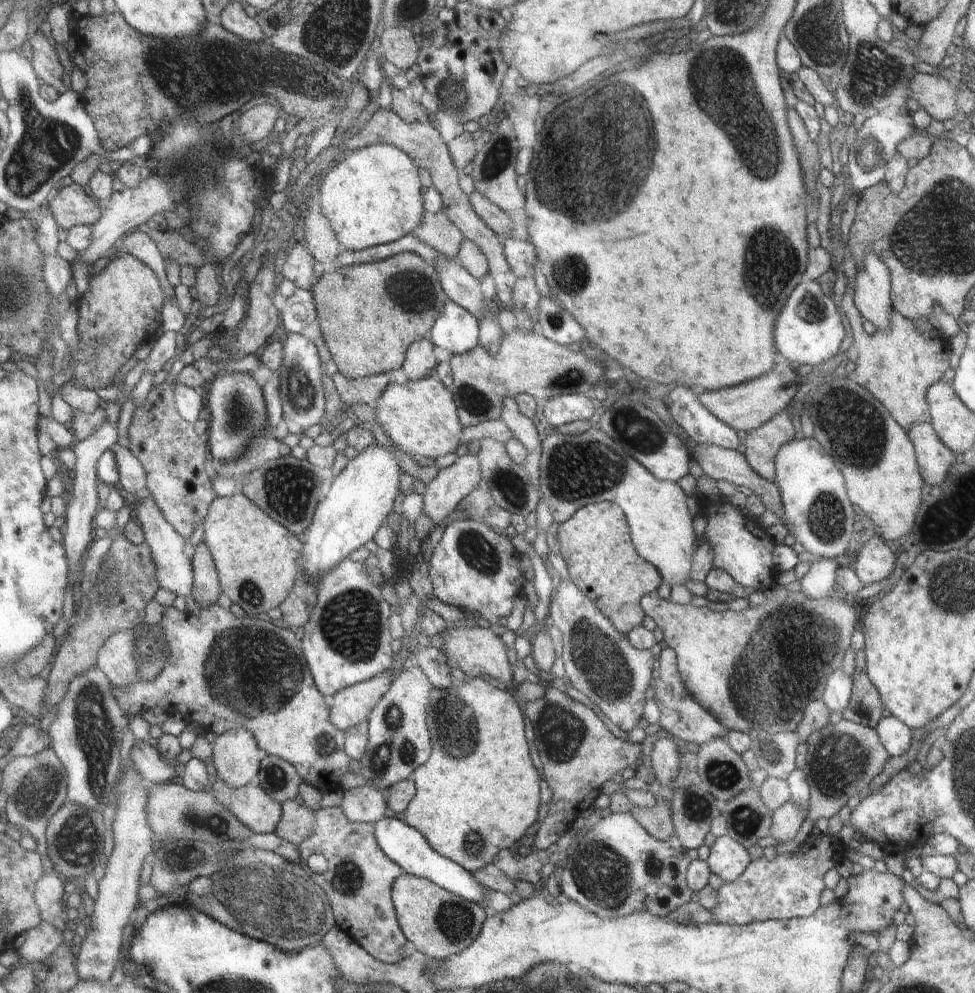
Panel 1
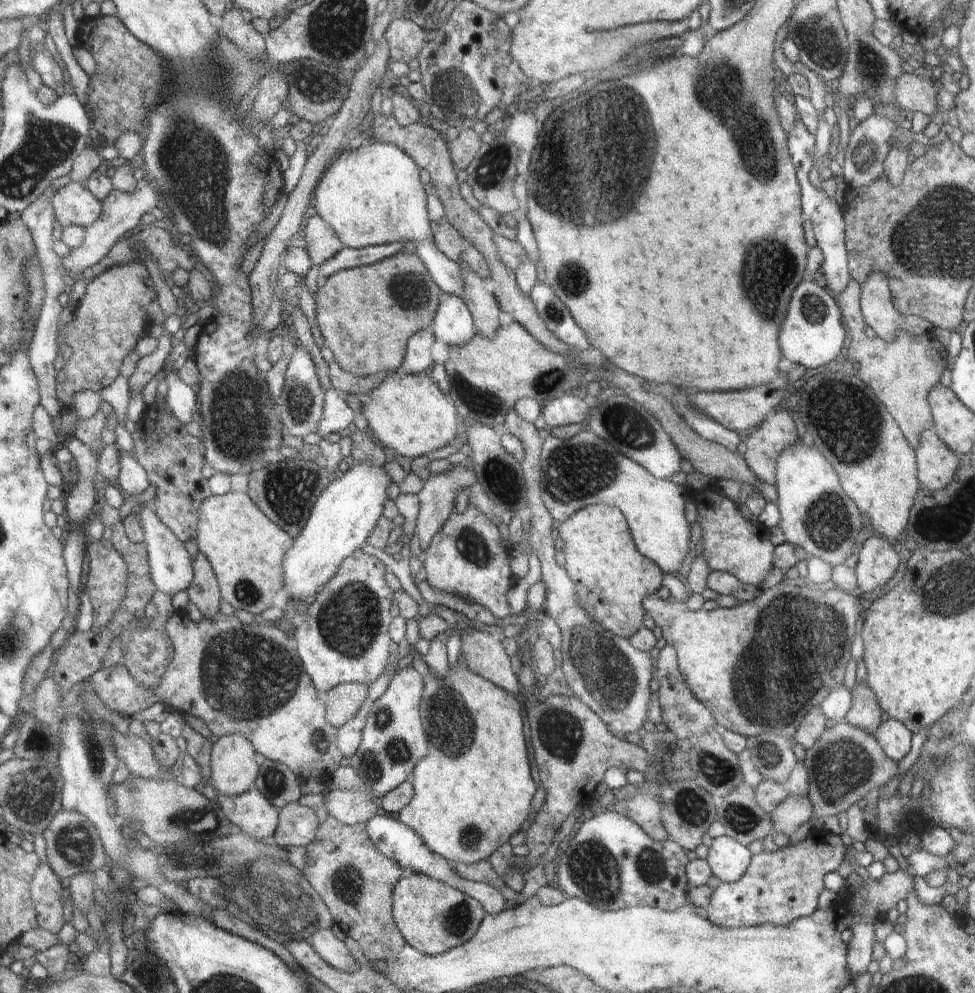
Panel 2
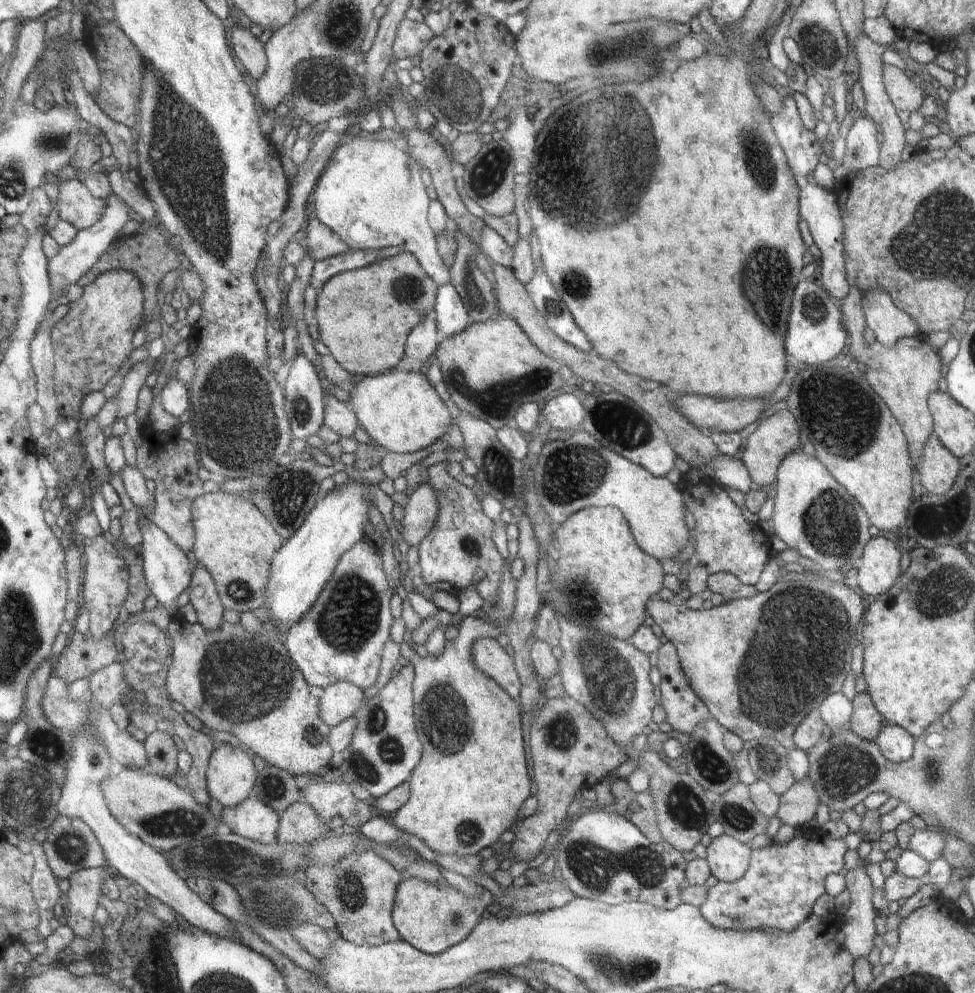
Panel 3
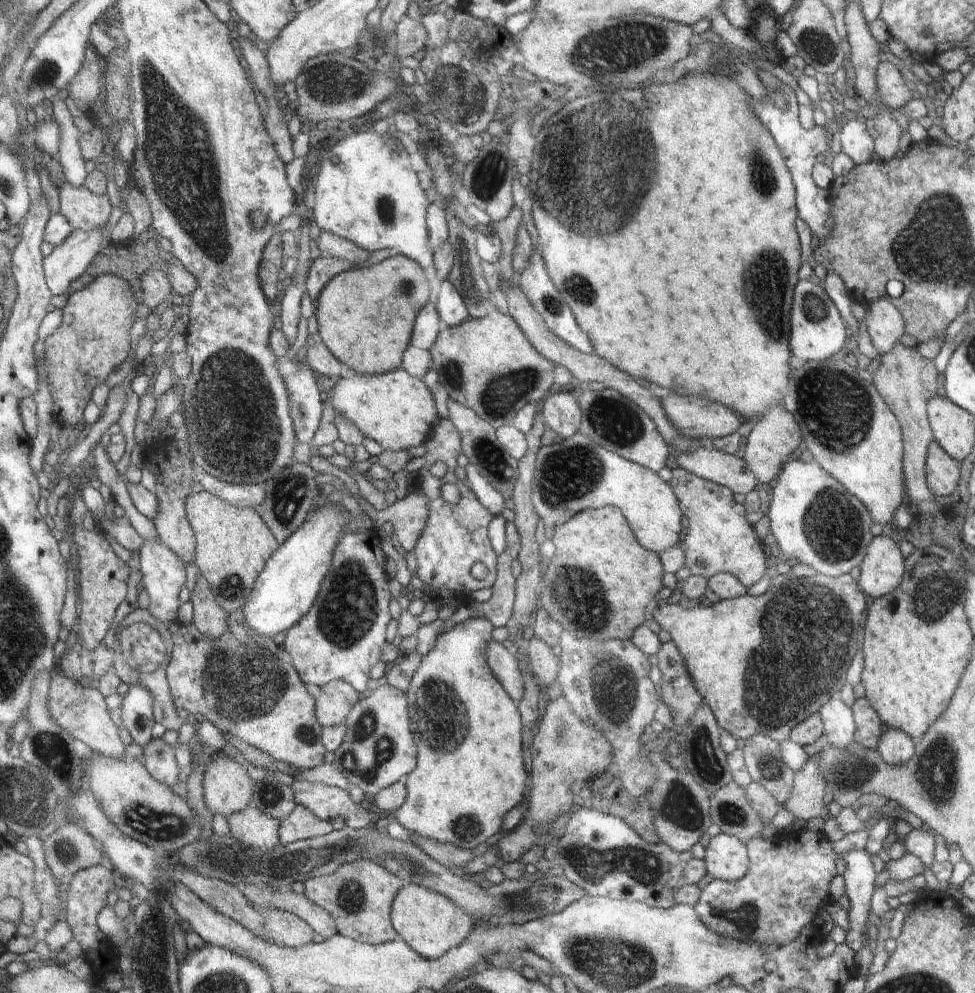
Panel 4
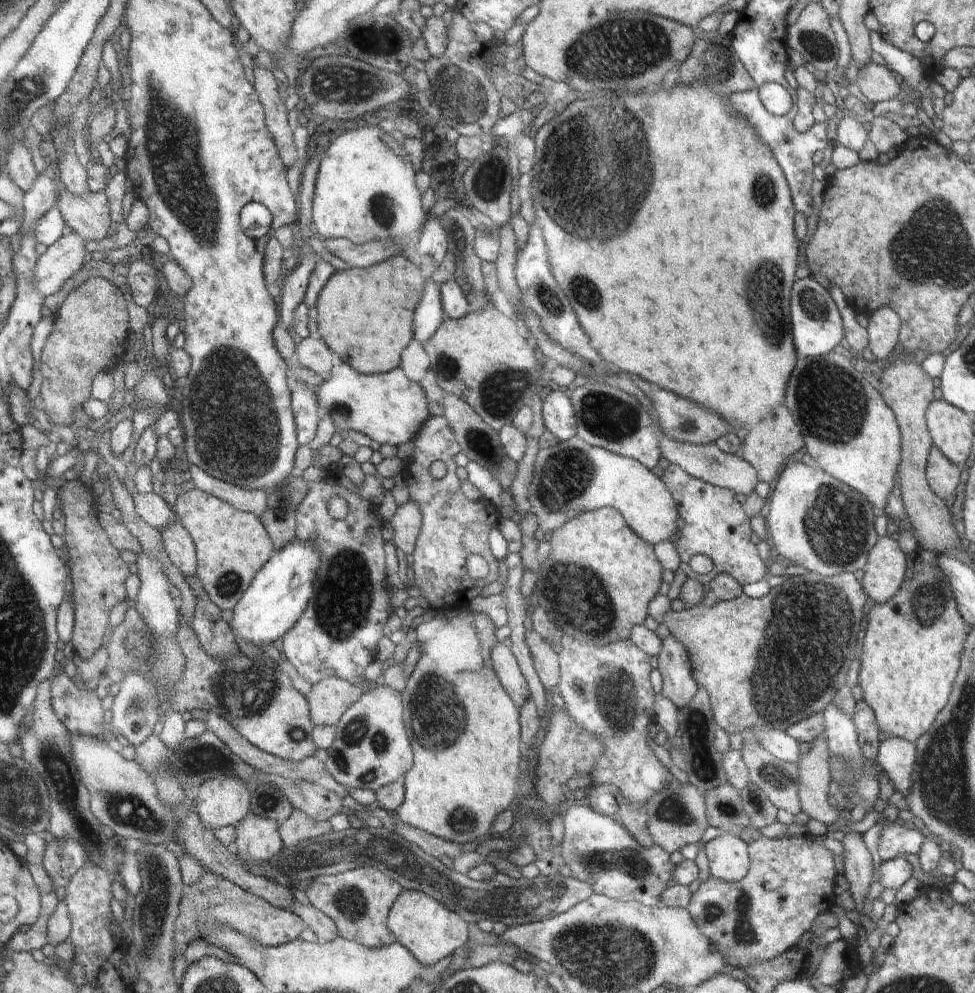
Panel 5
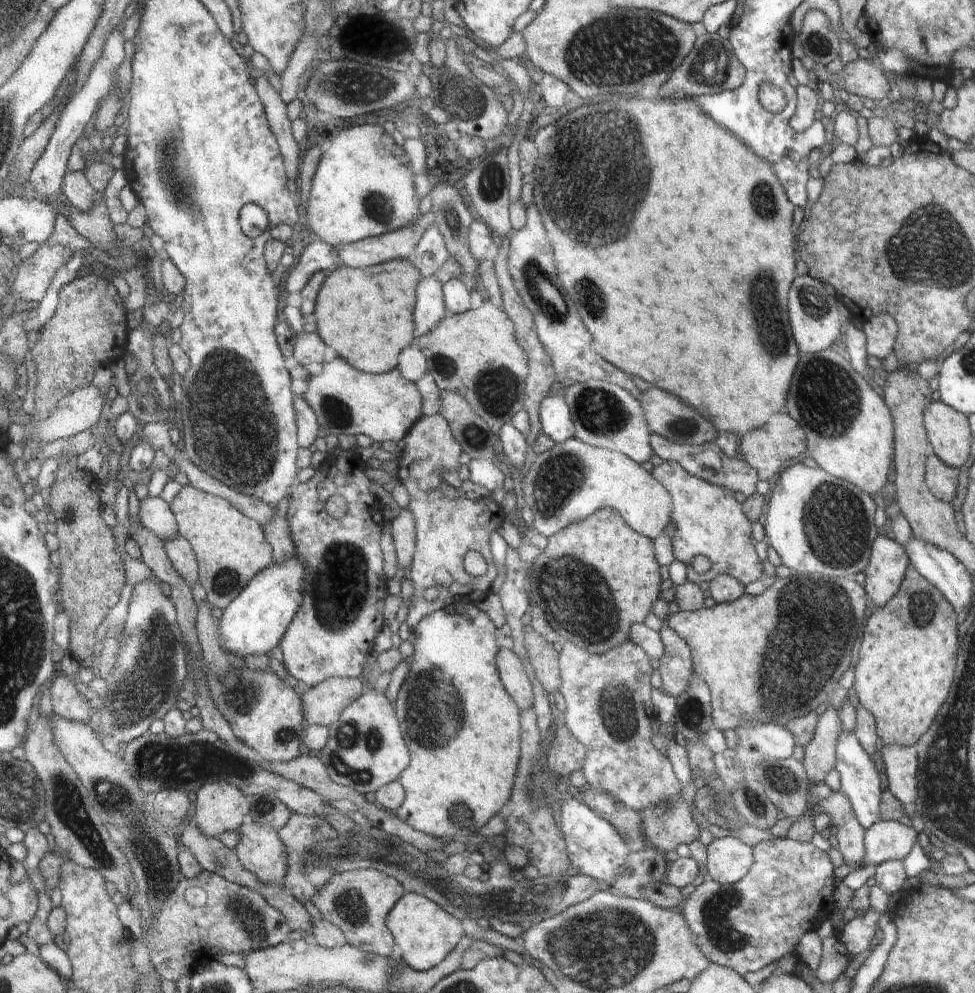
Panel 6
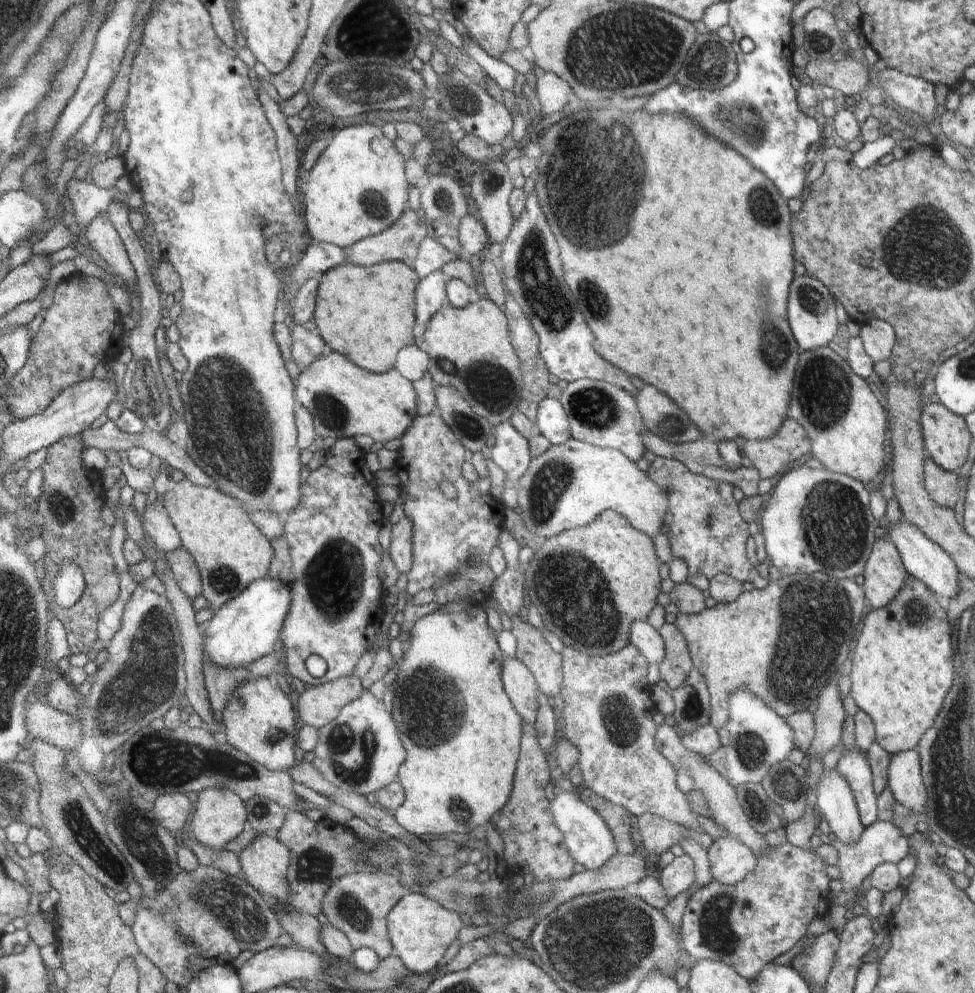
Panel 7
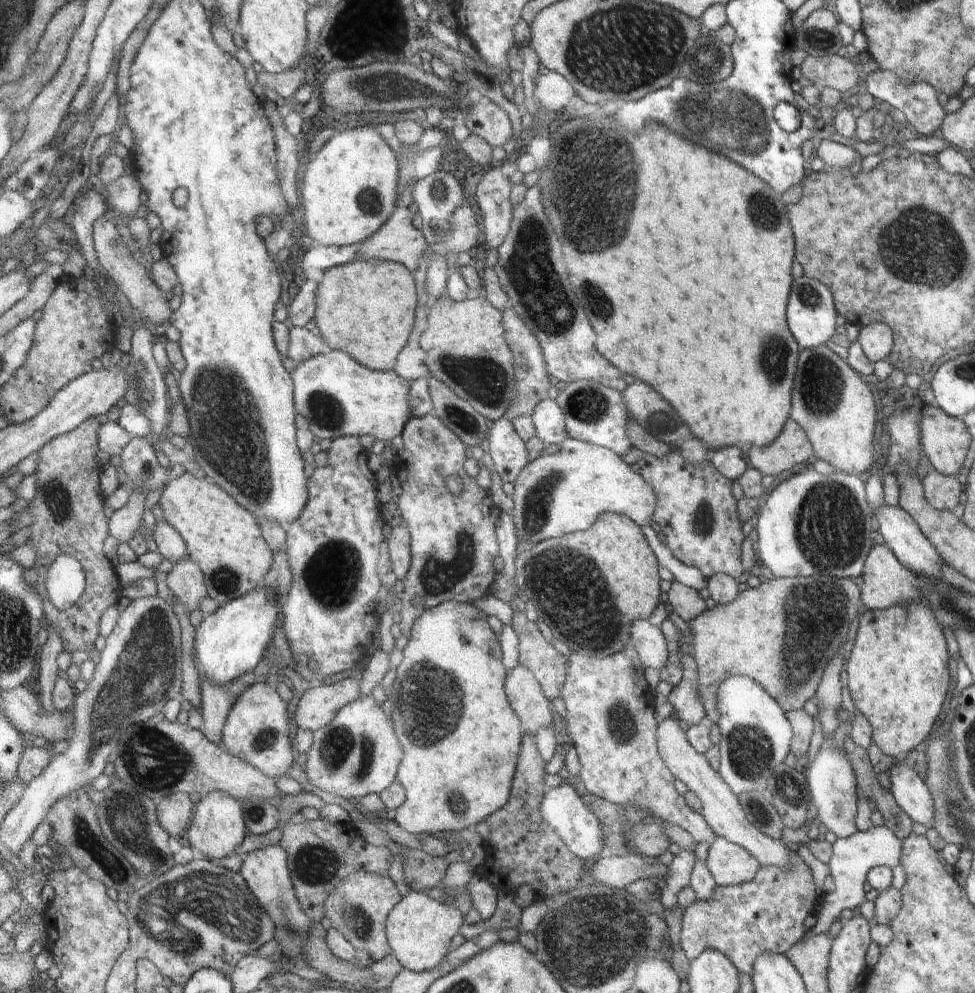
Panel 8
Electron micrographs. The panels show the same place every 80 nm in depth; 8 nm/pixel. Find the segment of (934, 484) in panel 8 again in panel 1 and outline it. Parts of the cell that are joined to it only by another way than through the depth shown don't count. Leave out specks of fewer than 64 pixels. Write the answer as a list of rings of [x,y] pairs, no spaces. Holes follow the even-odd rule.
[[[931,421],[916,423],[907,433],[915,444],[924,482],[928,486],[940,484],[946,476],[946,470],[950,472],[952,468],[950,464],[954,462],[954,454],[946,448]]]

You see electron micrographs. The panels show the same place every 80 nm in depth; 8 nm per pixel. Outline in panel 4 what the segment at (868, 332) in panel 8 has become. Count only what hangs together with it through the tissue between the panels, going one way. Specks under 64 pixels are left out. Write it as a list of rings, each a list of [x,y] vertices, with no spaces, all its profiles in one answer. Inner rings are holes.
[[[884,297],[868,304],[865,322],[872,344],[879,354],[890,352],[906,333],[903,313],[890,299]]]

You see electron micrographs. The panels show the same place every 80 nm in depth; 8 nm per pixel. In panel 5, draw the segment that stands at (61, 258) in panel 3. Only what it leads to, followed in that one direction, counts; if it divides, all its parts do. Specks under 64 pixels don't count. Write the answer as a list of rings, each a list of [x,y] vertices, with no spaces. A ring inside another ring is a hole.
[[[68,226],[62,240],[53,244],[39,258],[37,287],[46,296],[61,292],[62,286],[85,263],[84,255],[91,250],[91,242],[83,239]]]

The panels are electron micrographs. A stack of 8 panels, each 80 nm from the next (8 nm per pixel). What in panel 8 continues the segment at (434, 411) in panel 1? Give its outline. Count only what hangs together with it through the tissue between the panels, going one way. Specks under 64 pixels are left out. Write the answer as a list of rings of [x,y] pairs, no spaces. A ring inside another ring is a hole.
[[[338,349],[302,361],[292,371],[292,376],[296,408],[309,422],[316,440],[370,435],[385,443],[402,435],[413,416],[409,403],[409,380],[397,372],[366,368]]]

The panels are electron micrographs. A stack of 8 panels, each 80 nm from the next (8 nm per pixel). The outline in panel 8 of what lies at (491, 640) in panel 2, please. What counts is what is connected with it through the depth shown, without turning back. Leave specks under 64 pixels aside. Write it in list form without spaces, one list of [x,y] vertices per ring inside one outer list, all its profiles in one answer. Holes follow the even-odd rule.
[[[518,664],[507,671],[504,688],[511,707],[515,709],[519,719],[523,720],[525,731],[530,736],[535,736],[537,730],[546,725],[552,725],[561,731],[561,722],[528,667]]]

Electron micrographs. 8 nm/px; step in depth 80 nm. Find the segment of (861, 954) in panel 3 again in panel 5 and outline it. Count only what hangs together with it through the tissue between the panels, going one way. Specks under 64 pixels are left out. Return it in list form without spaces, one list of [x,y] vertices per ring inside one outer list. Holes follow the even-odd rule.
[[[845,833],[842,840],[844,852],[844,876],[849,883],[849,890],[855,900],[856,911],[862,911],[862,901],[872,884],[872,855],[866,847],[861,833]]]

